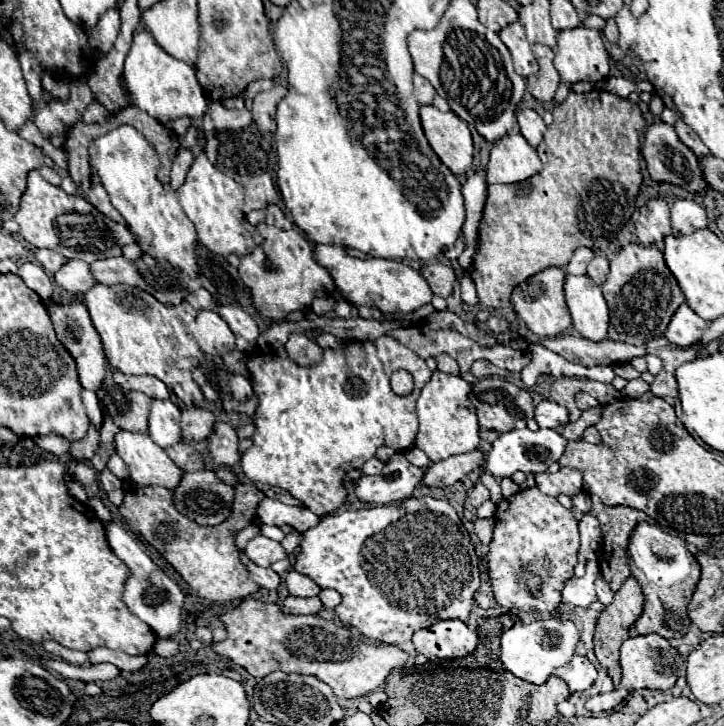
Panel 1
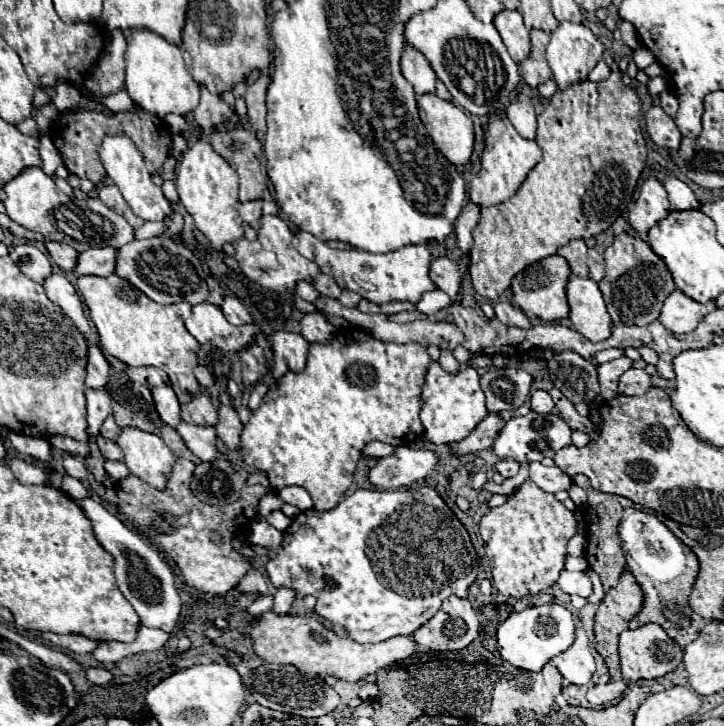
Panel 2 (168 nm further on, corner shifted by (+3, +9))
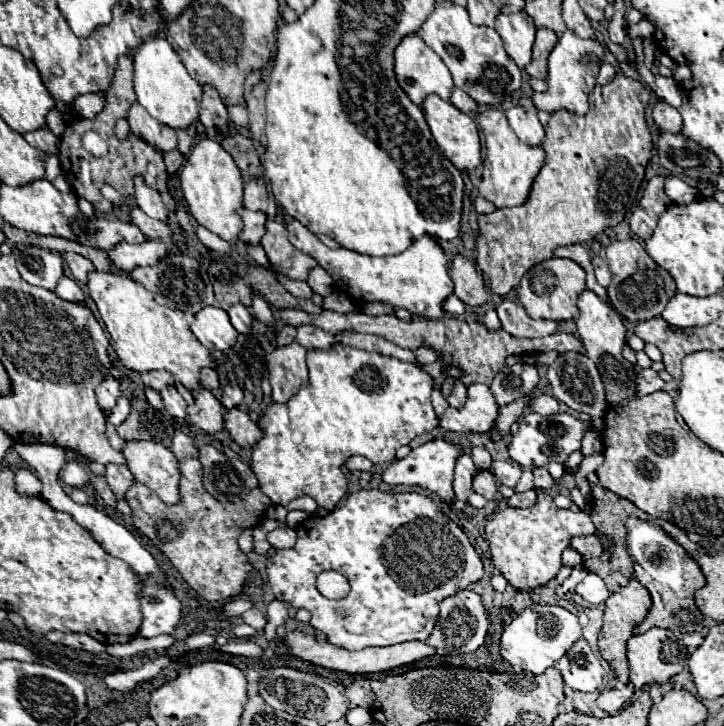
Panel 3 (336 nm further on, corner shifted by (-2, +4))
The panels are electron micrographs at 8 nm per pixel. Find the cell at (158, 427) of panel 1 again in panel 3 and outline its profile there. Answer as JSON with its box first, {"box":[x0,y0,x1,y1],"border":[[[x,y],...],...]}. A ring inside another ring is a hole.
{"box":[161,387,187,419],"border":[[[165,387],[163,391],[161,391],[161,397],[163,397],[163,405],[165,405],[165,409],[167,409],[167,413],[171,415],[171,417],[175,417],[175,419],[185,419],[185,409],[187,409],[187,403],[185,403],[185,399],[177,393],[177,389],[175,387]]]}

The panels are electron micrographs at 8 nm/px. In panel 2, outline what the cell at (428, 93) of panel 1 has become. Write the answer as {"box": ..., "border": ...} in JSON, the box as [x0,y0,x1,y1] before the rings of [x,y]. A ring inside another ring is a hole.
{"box":[400,44,438,96],"border":[[[408,44],[404,46],[402,58],[400,58],[400,70],[404,78],[412,84],[416,96],[422,96],[426,92],[436,92],[436,82],[438,82],[436,72],[428,64],[426,56],[422,52],[416,52],[416,48]]]}

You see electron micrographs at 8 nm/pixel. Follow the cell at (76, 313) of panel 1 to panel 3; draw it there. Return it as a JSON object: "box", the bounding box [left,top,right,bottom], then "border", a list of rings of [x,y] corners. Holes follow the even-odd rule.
{"box":[95,375,121,413],"border":[[[107,375],[107,377],[105,377],[99,385],[97,385],[95,393],[97,393],[99,407],[107,413],[107,411],[115,405],[115,401],[121,397],[121,391],[119,391],[119,381],[117,381],[117,379],[113,379],[111,375]]]}

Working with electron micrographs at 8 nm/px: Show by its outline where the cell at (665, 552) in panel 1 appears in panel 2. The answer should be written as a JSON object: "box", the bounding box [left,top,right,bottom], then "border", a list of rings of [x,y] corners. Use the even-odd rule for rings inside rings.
{"box":[618,508,698,628],"border":[[[636,508],[624,510],[618,526],[618,534],[626,550],[628,570],[634,574],[636,582],[644,592],[644,606],[632,622],[636,622],[638,626],[656,622],[662,628],[670,628],[670,626],[688,628],[692,616],[692,610],[688,606],[688,596],[698,576],[696,554],[688,546],[684,546],[654,514]]]}

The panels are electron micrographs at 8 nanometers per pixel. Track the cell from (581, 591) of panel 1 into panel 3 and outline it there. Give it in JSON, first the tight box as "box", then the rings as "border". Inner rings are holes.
{"box":[575,573,609,605],"border":[[[589,573],[589,575],[575,587],[575,593],[581,595],[583,599],[587,599],[589,603],[595,603],[595,605],[605,603],[607,597],[609,597],[609,591],[607,591],[603,579],[601,579],[599,575],[595,575],[595,573]]]}

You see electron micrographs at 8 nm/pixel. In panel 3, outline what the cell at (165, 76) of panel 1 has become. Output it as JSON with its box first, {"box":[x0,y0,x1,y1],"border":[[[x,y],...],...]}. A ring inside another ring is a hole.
{"box":[133,37,201,129],"border":[[[151,37],[143,41],[135,51],[133,65],[135,65],[133,83],[135,83],[137,101],[149,111],[151,117],[173,129],[175,127],[187,129],[199,117],[201,85],[191,79],[179,55],[175,53],[175,49],[169,45],[165,37]]]}

